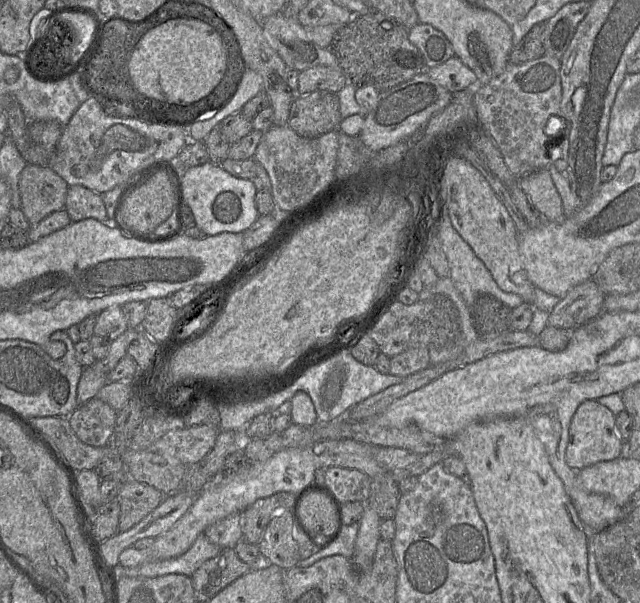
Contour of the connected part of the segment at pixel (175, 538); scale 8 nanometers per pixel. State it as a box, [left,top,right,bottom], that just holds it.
[119,446,318,568]

